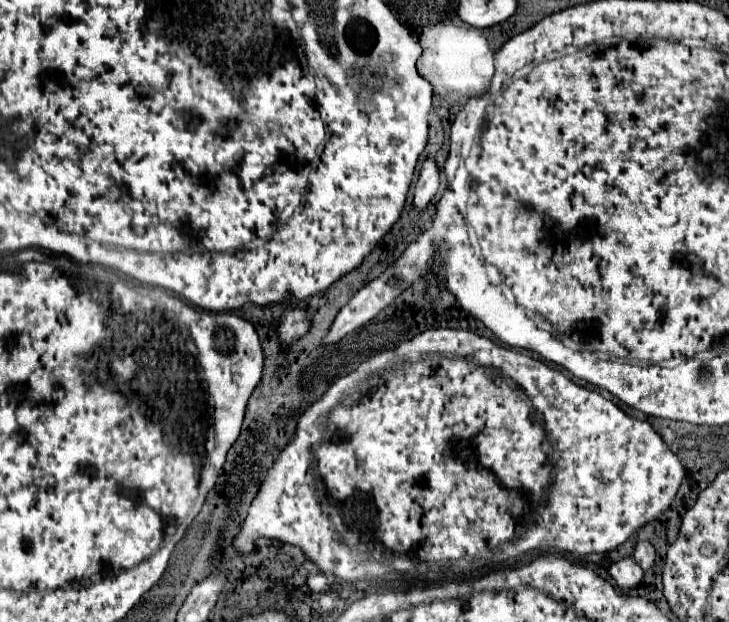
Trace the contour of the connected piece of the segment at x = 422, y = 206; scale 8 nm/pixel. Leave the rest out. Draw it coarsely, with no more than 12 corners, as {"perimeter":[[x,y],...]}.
{"perimeter":[[430,158],[414,188],[414,208],[424,212],[438,192],[438,166]]}

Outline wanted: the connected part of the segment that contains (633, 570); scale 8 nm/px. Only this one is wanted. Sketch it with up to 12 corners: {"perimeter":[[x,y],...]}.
{"perimeter":[[634,558],[612,562],[608,572],[624,592],[644,570]]}

